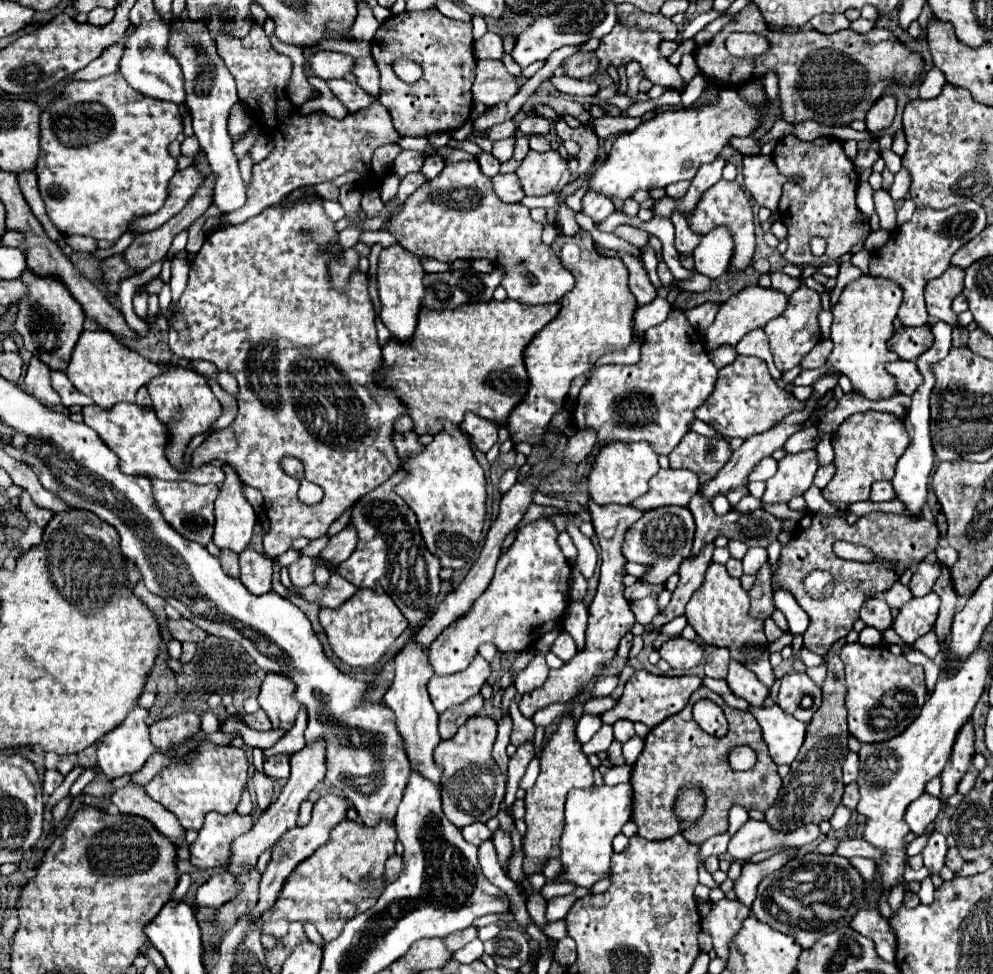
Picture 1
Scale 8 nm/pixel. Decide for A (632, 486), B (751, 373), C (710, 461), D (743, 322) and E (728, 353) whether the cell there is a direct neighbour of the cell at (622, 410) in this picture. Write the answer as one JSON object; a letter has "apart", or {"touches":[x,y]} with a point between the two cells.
{"A":{"touches":[633,442]},"B":{"touches":[708,395]},"C":{"touches":[678,443]},"D":{"touches":[703,345]},"E":{"touches":[712,361]}}

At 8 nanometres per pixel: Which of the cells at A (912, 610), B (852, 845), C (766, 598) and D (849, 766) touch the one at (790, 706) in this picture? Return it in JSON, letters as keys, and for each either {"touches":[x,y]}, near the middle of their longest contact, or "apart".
{"A":"apart","B":"apart","C":"apart","D":"apart"}

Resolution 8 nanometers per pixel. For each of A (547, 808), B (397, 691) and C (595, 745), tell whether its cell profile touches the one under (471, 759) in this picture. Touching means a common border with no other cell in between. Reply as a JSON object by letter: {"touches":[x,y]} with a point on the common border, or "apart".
{"A":"apart","B":{"touches":[438,763]},"C":"apart"}

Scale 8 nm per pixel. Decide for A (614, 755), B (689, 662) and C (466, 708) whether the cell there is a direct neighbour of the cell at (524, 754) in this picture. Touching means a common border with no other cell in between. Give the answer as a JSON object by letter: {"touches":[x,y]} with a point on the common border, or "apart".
{"A":"apart","B":"apart","C":"apart"}

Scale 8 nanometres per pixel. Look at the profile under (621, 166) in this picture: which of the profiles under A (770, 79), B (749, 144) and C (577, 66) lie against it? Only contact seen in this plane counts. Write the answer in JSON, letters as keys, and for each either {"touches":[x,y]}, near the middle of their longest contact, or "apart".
{"A":{"touches":[768,96]},"B":{"touches":[739,137]},"C":"apart"}

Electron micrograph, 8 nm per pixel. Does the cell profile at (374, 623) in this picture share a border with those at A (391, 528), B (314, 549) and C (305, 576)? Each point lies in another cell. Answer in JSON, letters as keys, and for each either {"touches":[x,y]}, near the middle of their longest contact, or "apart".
{"A":{"touches":[391,597]},"B":"apart","C":"apart"}

